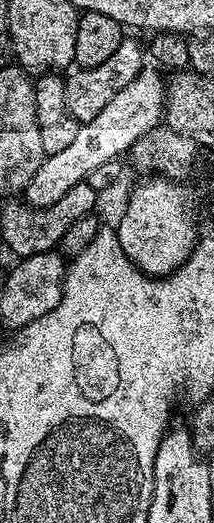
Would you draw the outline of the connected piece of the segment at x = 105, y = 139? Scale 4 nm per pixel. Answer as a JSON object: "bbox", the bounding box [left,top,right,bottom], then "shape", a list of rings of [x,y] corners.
{"bbox":[24,67,167,209],"shape":[[[144,67],[93,120],[80,126],[77,138],[69,147],[47,155],[24,191],[25,203],[33,209],[56,204],[74,185],[87,181],[89,174],[99,165],[117,161],[122,157],[120,155],[131,151],[137,140],[157,129],[163,123],[167,107],[167,83],[161,75],[163,73],[157,67]]]}

